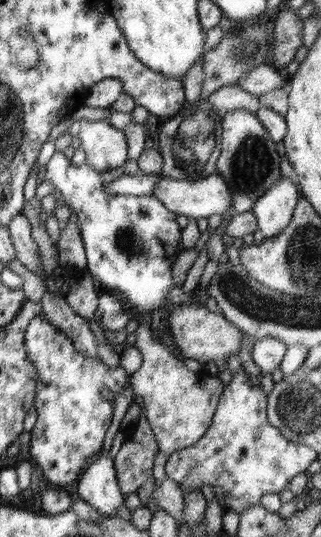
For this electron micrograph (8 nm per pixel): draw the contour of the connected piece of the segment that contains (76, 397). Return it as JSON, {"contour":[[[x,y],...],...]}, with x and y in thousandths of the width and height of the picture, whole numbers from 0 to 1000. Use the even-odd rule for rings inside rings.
{"contour":[[[134,585],[106,590],[87,605],[75,642],[112,689],[115,786],[93,803],[93,851],[125,866],[146,899],[227,912],[246,885],[315,844],[324,810],[349,788],[355,745],[318,739],[318,726],[336,724],[364,739],[405,700],[377,678],[343,683],[308,665],[283,667],[246,655],[227,635],[143,598]]]}

